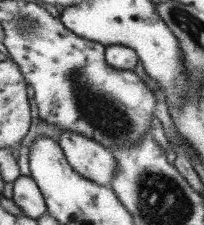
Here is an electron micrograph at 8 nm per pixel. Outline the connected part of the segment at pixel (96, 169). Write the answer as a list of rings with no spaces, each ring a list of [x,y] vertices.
[[[60,131],[57,142],[67,164],[77,174],[93,180],[95,184],[111,189],[111,178],[115,172],[115,157],[111,151],[91,138],[75,132]]]

